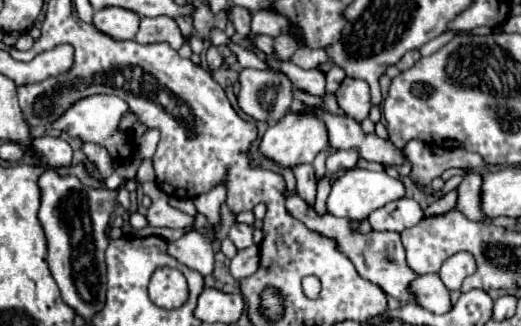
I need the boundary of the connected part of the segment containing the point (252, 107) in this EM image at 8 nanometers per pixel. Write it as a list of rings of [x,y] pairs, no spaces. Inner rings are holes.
[[[242,68],[238,82],[238,104],[254,120],[282,120],[288,114],[292,106],[292,82],[286,74]]]

